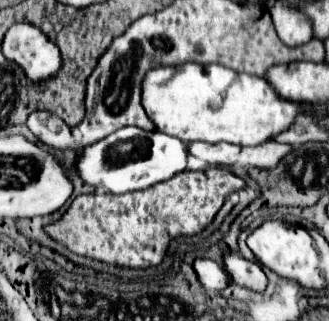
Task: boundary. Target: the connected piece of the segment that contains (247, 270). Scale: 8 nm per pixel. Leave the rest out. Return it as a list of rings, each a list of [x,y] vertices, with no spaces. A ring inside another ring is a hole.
[[[228,252],[228,254],[224,254],[224,266],[226,266],[226,272],[230,274],[232,282],[246,286],[254,292],[266,290],[266,284],[268,284],[266,274],[262,272],[262,268],[256,262],[248,262],[240,254]]]

